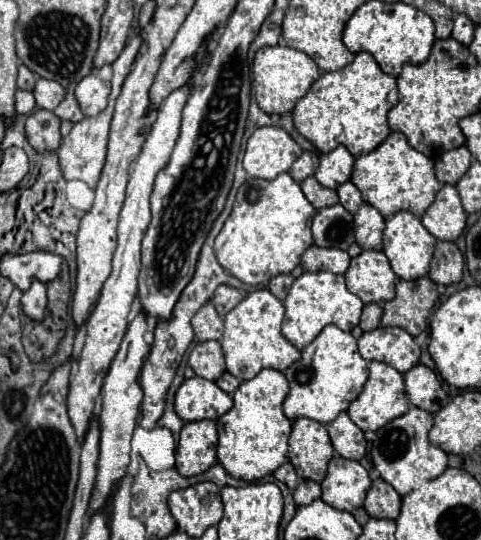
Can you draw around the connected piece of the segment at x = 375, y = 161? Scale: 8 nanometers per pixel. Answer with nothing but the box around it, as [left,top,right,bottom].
[350,133,440,217]

